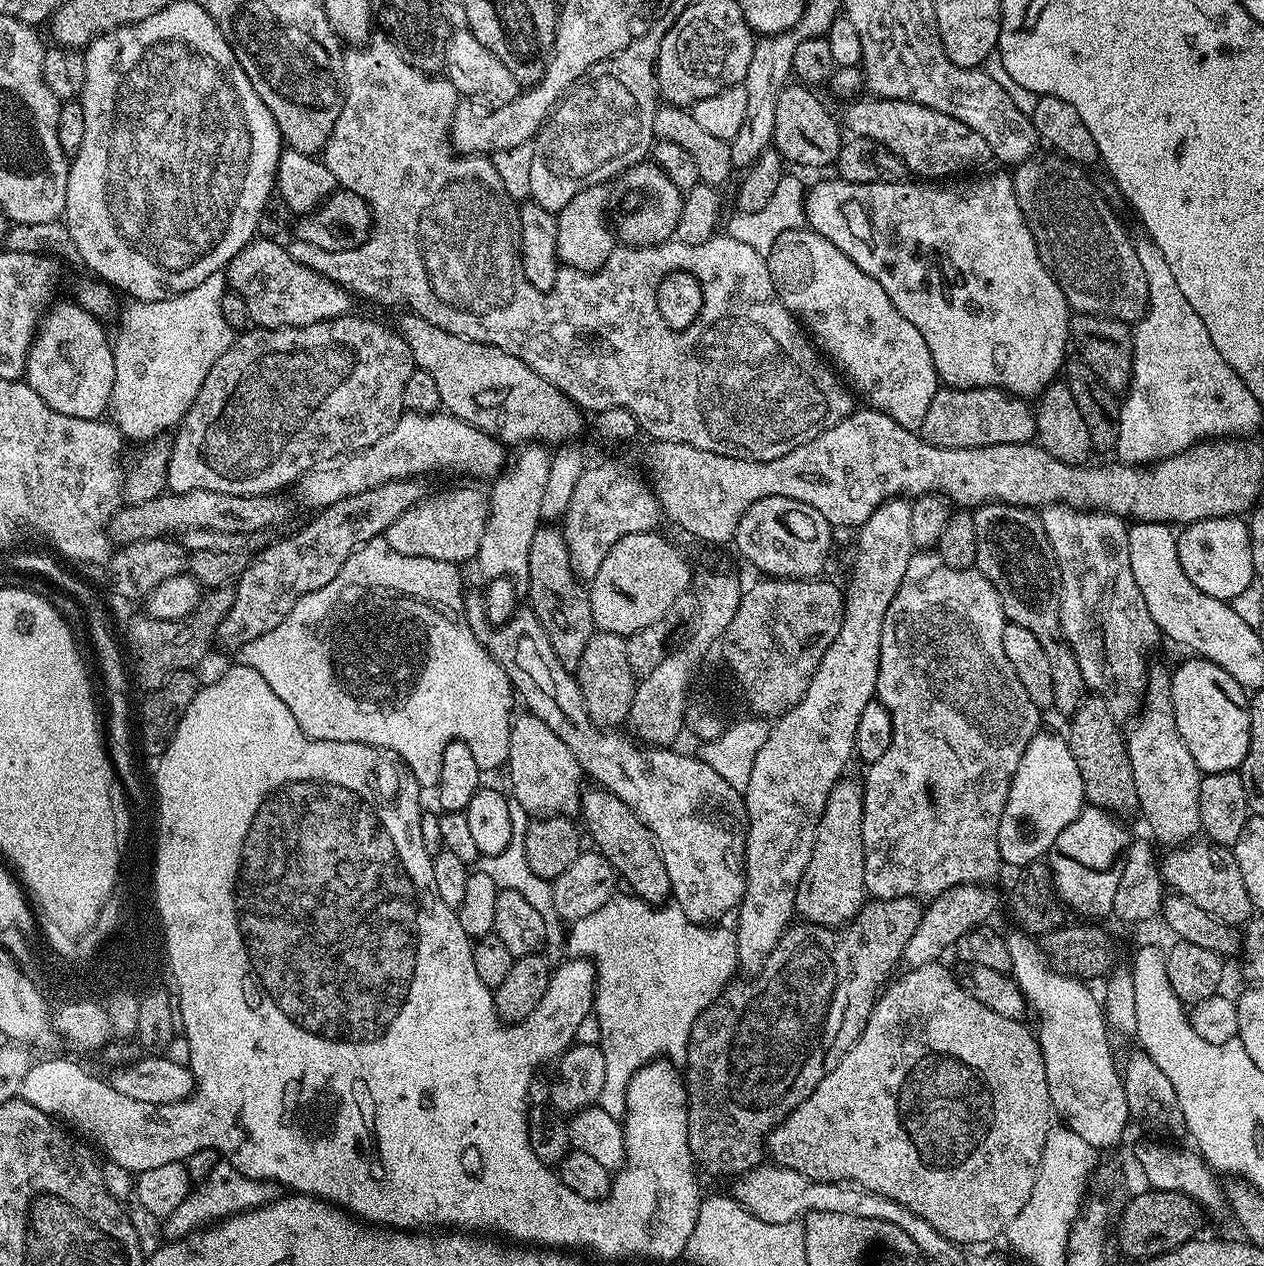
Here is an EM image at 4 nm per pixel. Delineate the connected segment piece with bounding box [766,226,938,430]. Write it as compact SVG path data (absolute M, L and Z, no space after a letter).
M807 226L786 229L772 244L766 259L778 298L807 329L819 351L825 357L832 356L831 363L838 369L839 375L846 380L848 376L847 383L857 393L860 391L876 411L894 418L898 426L923 429L926 410L930 410L930 402L934 402L934 394L938 390L934 358L930 358L930 349L926 347L922 334L918 334L917 328L902 318L886 290L882 290L870 274L858 270L858 266L854 266L854 262L850 262L850 258L846 258L834 242L822 238L822 234Z

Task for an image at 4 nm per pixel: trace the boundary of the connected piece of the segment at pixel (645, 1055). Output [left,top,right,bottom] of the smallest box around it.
[566,894,738,1118]

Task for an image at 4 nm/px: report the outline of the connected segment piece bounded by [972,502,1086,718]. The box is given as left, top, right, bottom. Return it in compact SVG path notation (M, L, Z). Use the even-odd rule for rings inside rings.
M989 502L981 504L972 512L974 518L974 538L978 538L975 567L994 586L1000 596L1002 610L1007 623L1026 626L1038 642L1042 642L1042 650L1046 650L1046 659L1050 662L1050 671L1054 681L1054 708L1064 718L1071 717L1076 707L1086 699L1086 689L1082 670L1078 667L1078 658L1074 658L1074 650L1064 637L1060 621L1060 571L1054 558L1054 550L1050 546L1050 538L1046 538L1046 530L1042 526L1039 515L1033 509L1019 508L1016 504Z

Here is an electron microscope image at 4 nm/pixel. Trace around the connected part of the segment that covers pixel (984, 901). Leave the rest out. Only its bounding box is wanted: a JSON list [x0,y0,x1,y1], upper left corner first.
[903,884,996,969]

